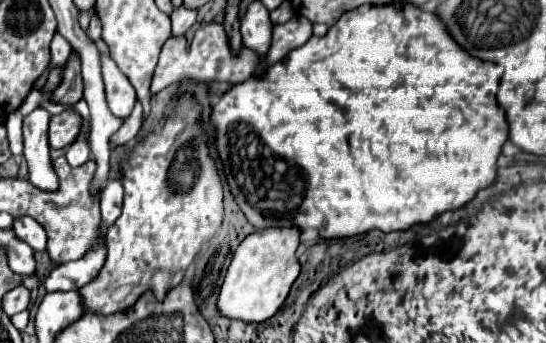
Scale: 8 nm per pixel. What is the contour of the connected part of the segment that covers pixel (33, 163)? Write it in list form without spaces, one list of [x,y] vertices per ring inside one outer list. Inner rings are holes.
[[[42,107],[36,108],[23,120],[24,157],[28,163],[28,179],[42,191],[56,191],[58,177],[50,158],[48,127],[50,114]]]

